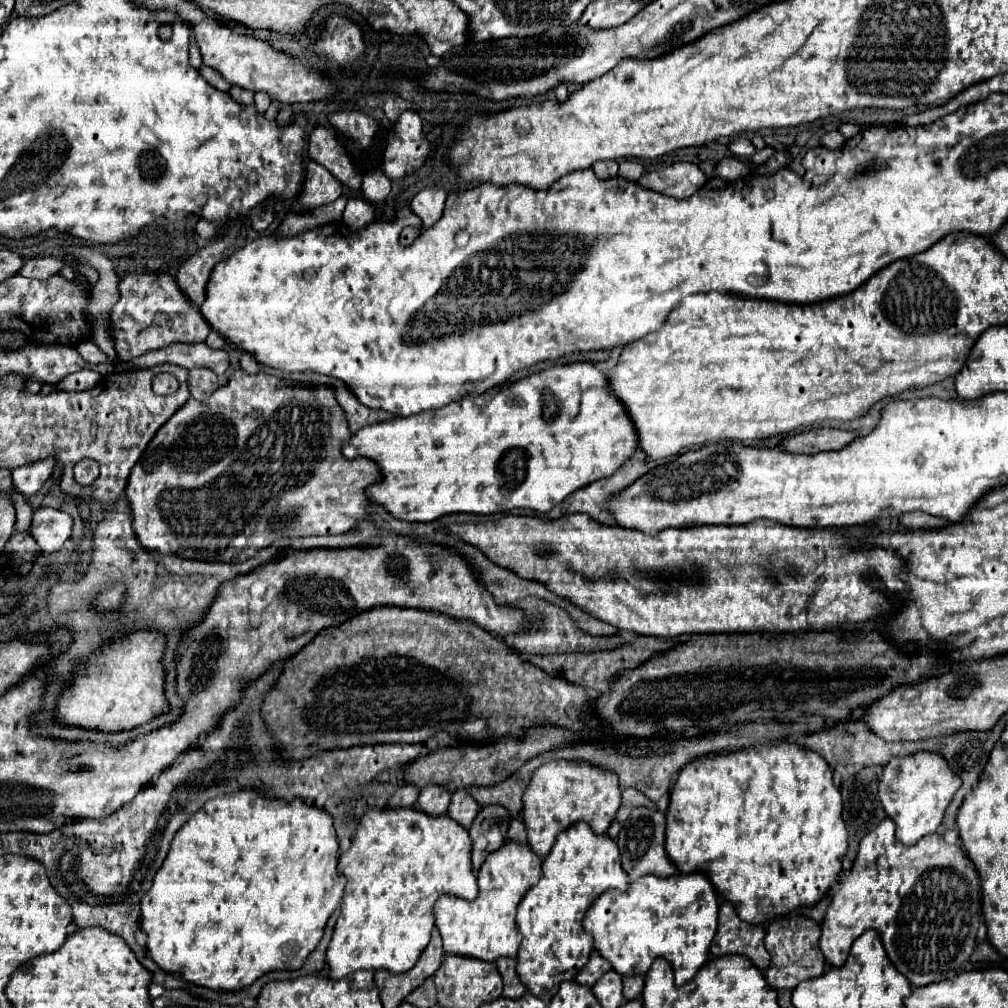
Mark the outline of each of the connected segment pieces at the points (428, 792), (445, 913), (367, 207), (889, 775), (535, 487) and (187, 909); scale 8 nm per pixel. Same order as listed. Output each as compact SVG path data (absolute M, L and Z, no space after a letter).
M427 786L421 790L419 794L419 800L417 800L417 808L421 812L425 812L427 816L443 816L447 812L447 806L449 806L449 800L451 800L451 794L443 788L443 786Z
M507 842L499 850L491 852L491 856L487 856L485 864L479 868L479 896L475 900L467 902L455 896L441 896L435 902L433 916L443 938L445 954L467 956L483 962L495 962L501 956L515 958L521 944L521 934L515 928L517 906L527 890L539 882L541 862L543 860L533 854L527 844Z
M349 198L345 212L343 212L343 222L353 228L359 230L367 224L371 224L375 218L375 208L371 202L363 200L363 198Z
M919 752L915 756L893 758L883 768L879 780L879 800L887 816L897 826L897 838L909 846L919 842L923 836L937 832L943 820L943 812L959 786L961 780L951 772L947 760L943 760L935 752Z
M573 362L567 366L553 366L553 368L547 368L543 372L531 374L527 378L511 382L509 386L501 386L495 392L487 392L487 394L471 396L471 398L461 398L461 400L451 402L439 410L427 410L427 412L411 414L405 418L393 418L387 422L377 422L377 424L371 424L367 428L361 428L359 432L355 432L351 436L349 444L343 444L343 456L347 456L347 458L363 456L363 458L377 462L379 472L381 472L381 480L379 480L379 484L373 484L371 488L367 488L367 498L373 504L383 506L397 520L433 522L445 514L499 514L499 512L507 512L513 508L529 508L535 512L549 512L555 504L565 500L571 492L575 492L587 484L593 484L595 480L601 480L603 476L611 476L619 468L619 464L623 464L623 460L627 460L635 452L635 448L637 448L635 428L631 428L631 420L629 420L623 404L619 404L619 400L613 396L605 372L599 370L591 362Z
M239 790L227 796L217 796L209 800L179 832L175 834L175 840L171 842L171 850L167 854L167 860L155 874L153 886L141 900L141 930L145 932L145 946L153 962L169 972L169 974L181 974L183 980L211 988L211 990L225 990L225 992L241 992L243 988L249 988L257 978L261 978L267 972L273 970L299 970L305 962L305 958L317 948L325 924L333 910L341 904L343 890L345 890L345 878L337 872L337 856L339 856L339 842L335 838L333 818L327 816L325 810L315 806L305 806L305 802L295 800L293 804L285 804L283 800L265 800L255 790Z

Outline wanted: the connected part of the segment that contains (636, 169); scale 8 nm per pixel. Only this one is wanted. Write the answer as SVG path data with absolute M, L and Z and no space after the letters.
M621 160L619 162L619 176L637 182L641 174L643 174L643 166L639 162L633 162L633 160Z

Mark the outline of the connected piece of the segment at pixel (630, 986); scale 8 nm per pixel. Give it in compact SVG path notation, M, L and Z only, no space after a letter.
M625 976L623 978L623 998L625 1000L639 998L641 990L643 990L643 976Z

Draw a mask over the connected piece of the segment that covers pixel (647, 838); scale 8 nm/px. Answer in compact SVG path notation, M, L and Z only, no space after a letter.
M635 808L617 836L617 848L621 854L623 870L627 872L631 882L635 882L637 878L641 878L645 874L673 876L677 872L677 868L671 864L671 860L667 858L667 852L665 852L665 814L659 810Z

